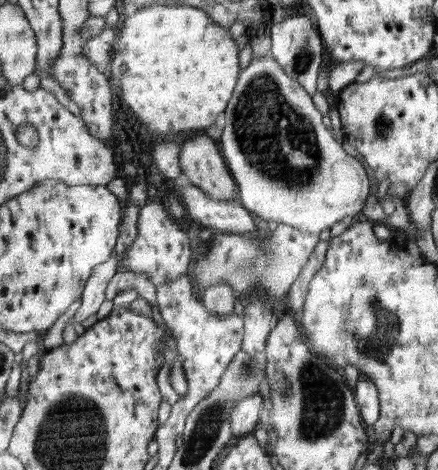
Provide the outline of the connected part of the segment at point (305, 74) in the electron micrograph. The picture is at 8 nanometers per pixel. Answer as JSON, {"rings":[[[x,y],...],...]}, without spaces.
{"rings":[[[296,16],[285,17],[279,24],[271,26],[272,47],[269,54],[272,55],[284,68],[285,71],[293,76],[311,96],[317,91],[317,81],[320,79],[320,69],[323,65],[323,39],[317,33],[309,17]]]}

